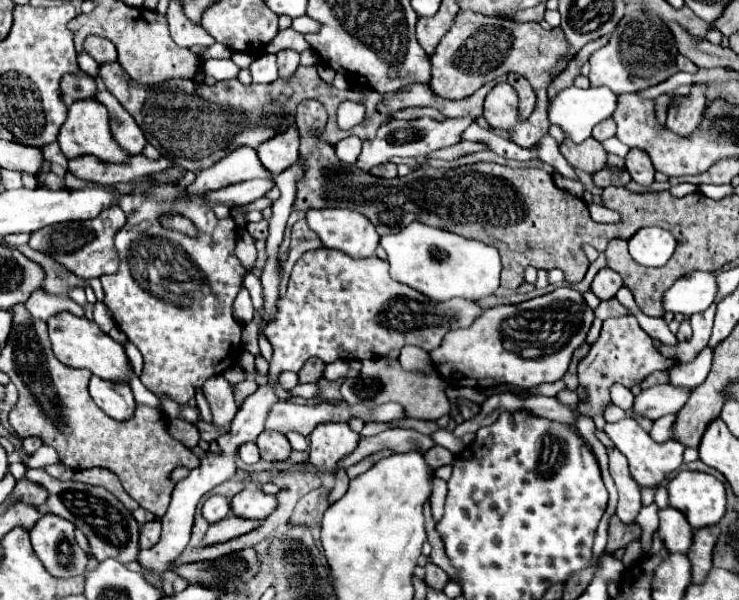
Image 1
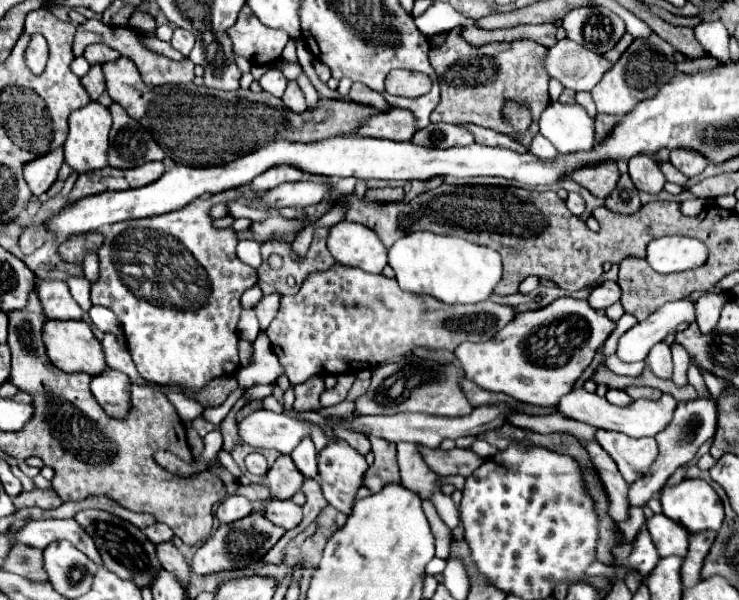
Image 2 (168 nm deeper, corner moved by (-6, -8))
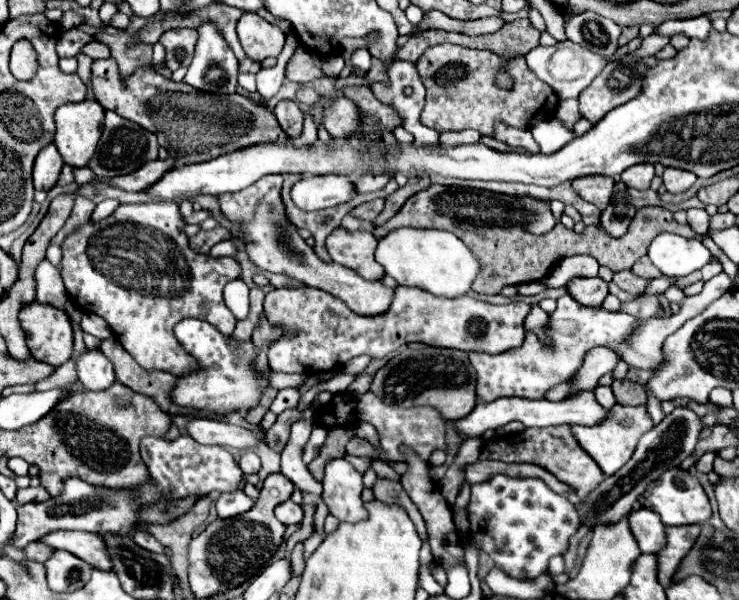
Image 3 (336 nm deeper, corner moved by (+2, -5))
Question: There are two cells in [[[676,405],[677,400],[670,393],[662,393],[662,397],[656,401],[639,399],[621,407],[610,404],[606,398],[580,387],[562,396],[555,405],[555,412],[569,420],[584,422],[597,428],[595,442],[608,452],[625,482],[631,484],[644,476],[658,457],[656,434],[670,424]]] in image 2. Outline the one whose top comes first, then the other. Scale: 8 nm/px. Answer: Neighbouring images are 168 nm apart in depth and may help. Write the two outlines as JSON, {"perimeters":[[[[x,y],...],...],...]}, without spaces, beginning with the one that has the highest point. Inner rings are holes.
{"perimeters":[[[[580,387],[574,388],[572,392],[562,396],[555,405],[555,412],[562,414],[564,418],[584,422],[597,429],[622,432],[633,438],[643,438],[656,437],[658,432],[664,430],[664,427],[672,421],[676,405],[677,400],[670,393],[662,393],[662,397],[656,401],[639,399],[621,407],[610,404],[606,398]]],[[[597,429],[595,442],[612,457],[628,484],[644,476],[658,457],[655,437],[633,438],[622,432]]]]}

